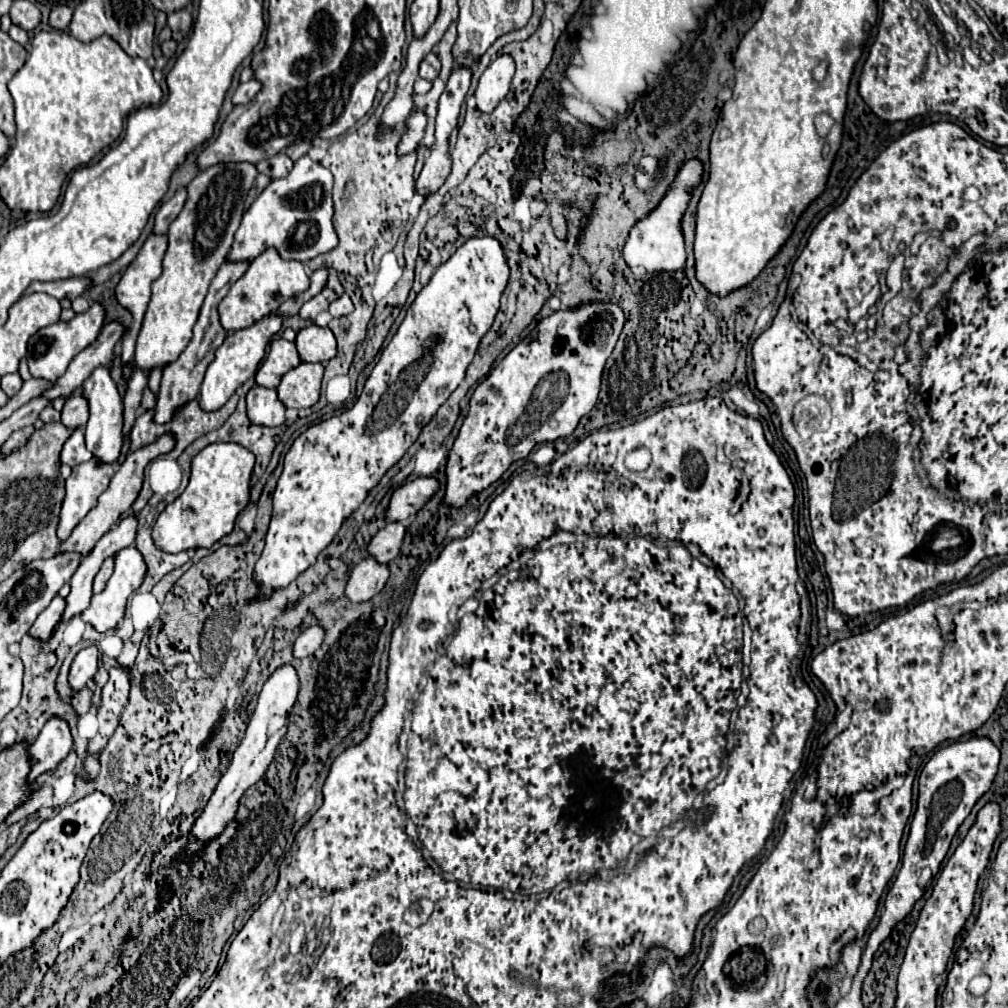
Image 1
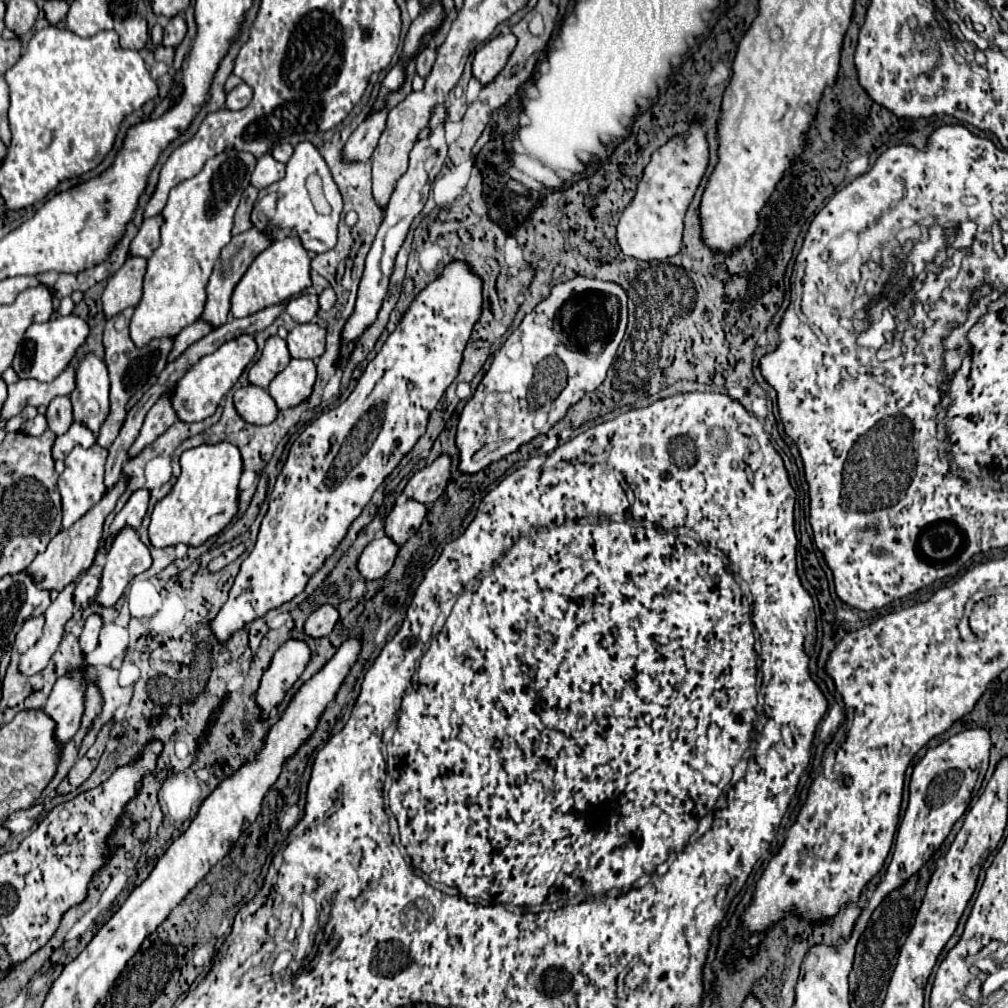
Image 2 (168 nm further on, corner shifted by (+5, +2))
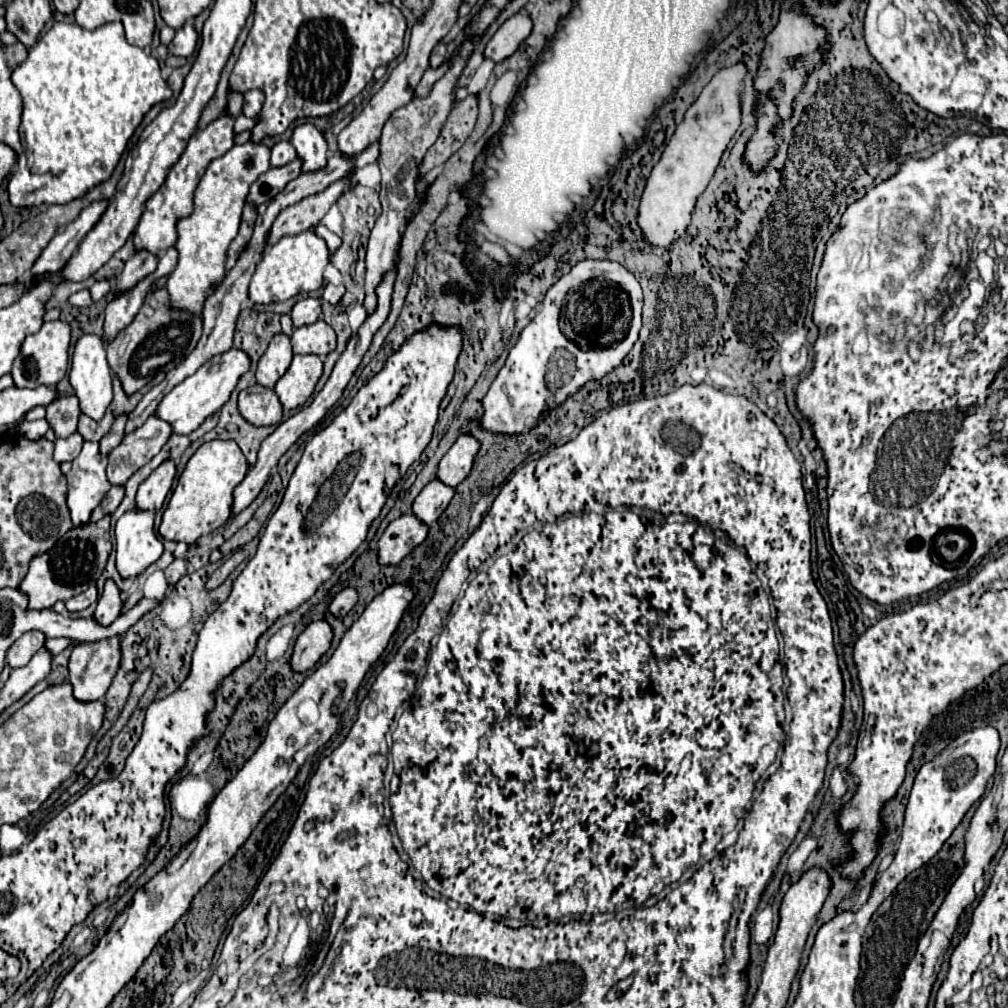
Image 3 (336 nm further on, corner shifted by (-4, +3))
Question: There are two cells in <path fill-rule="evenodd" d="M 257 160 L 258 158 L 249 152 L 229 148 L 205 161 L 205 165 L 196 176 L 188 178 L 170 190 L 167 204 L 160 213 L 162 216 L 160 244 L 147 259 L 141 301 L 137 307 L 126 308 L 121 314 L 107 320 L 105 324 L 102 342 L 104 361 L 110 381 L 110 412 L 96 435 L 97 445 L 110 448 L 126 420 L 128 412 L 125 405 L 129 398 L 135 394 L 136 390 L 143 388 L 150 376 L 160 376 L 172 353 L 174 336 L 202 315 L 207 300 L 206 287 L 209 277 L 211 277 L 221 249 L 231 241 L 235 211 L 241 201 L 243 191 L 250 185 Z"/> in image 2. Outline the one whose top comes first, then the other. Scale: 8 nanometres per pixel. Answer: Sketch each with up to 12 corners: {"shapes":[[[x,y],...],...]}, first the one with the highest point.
{"shapes":[[[229,148],[170,190],[129,322],[143,348],[202,315],[258,158]],[[135,307],[107,320],[104,361],[109,416],[96,444],[109,449],[125,405],[150,376],[160,376],[172,336],[138,348],[130,337]]]}

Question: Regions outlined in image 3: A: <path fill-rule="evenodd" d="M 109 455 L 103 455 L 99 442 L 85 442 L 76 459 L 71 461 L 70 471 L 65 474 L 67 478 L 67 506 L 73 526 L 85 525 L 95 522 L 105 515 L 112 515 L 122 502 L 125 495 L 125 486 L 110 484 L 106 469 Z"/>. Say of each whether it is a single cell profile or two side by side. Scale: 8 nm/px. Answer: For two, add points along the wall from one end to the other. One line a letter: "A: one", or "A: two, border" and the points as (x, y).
A: two, border (111, 484), (105, 495), (93, 509), (89, 517), (90, 521)

